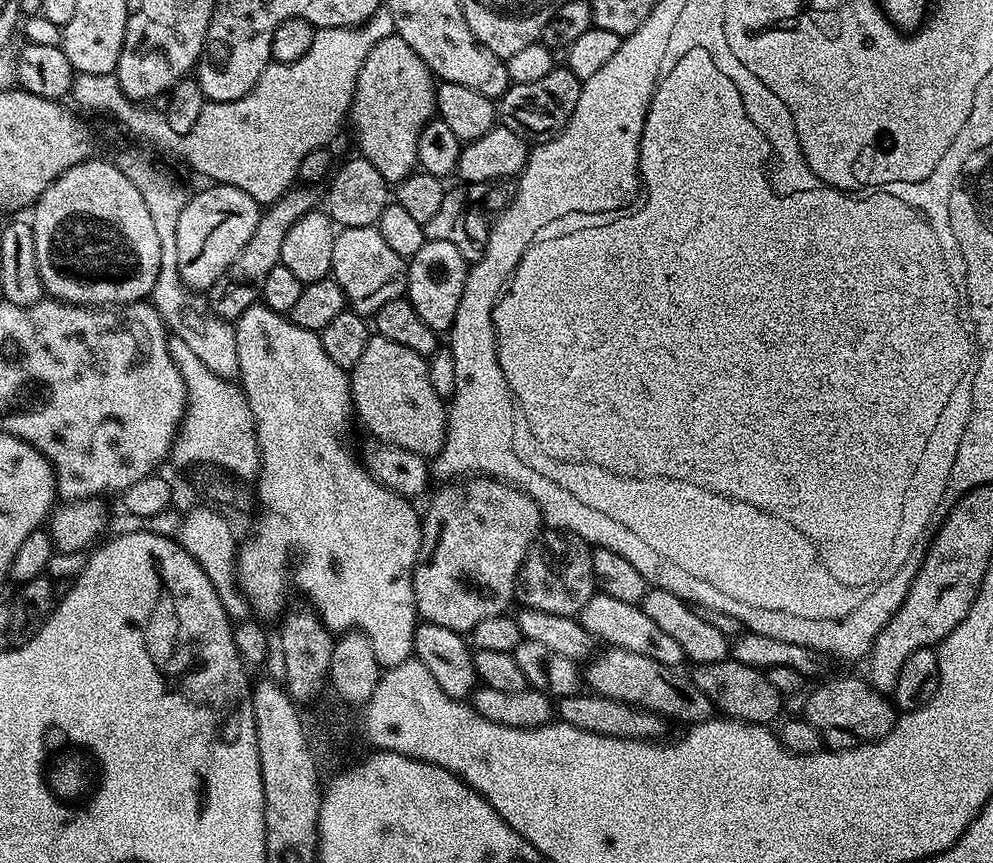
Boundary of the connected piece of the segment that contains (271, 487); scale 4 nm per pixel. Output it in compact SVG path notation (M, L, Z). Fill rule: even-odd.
M262 302L251 304L234 321L234 327L240 367L238 380L255 420L255 436L257 446L260 448L260 468L254 480L254 486L256 486L254 500L256 504L260 503L260 513L257 514L256 521L252 524L252 533L244 541L243 539L239 541L236 554L236 583L239 584L240 591L247 601L247 607L252 612L256 611L261 616L256 615L261 621L272 619L275 621L289 607L287 606L288 595L291 594L292 587L296 587L309 600L307 603L314 609L321 622L328 627L329 632L343 634L355 630L366 634L366 638L370 638L370 646L374 646L374 658L378 658L381 669L387 670L398 666L402 661L409 659L414 652L412 643L416 637L418 617L412 585L412 570L416 567L416 559L420 553L421 513L419 511L416 513L416 508L412 505L415 503L409 497L394 494L389 488L378 483L358 459L357 453L355 456L348 449L348 444L344 439L348 436L348 419L353 419L354 416L352 381L346 369L338 366L338 362L333 362L330 354L322 350L322 342L317 333L292 323L287 315L270 310Z

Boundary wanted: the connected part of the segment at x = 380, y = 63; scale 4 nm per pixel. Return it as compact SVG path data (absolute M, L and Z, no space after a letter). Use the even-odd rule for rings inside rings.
M395 34L382 38L362 62L362 70L356 79L356 93L352 95L350 124L352 120L359 155L369 160L384 180L405 180L417 167L418 138L436 112L437 87L424 60Z

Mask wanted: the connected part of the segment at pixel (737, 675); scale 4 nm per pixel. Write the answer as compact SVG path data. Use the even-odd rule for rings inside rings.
M719 660L697 664L691 669L690 678L706 698L710 698L713 709L721 717L729 720L740 720L743 724L771 725L771 720L779 721L780 707L786 704L785 697L770 682L767 671L754 666L742 666L742 662Z

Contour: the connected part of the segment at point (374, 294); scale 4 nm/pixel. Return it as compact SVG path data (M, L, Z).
M376 226L340 228L337 231L330 276L338 282L338 286L342 286L347 307L365 318L375 317L376 312L382 310L382 306L386 306L386 302L401 299L408 291L408 266L405 257L394 254L394 250L390 250L386 238L382 238L380 229Z

